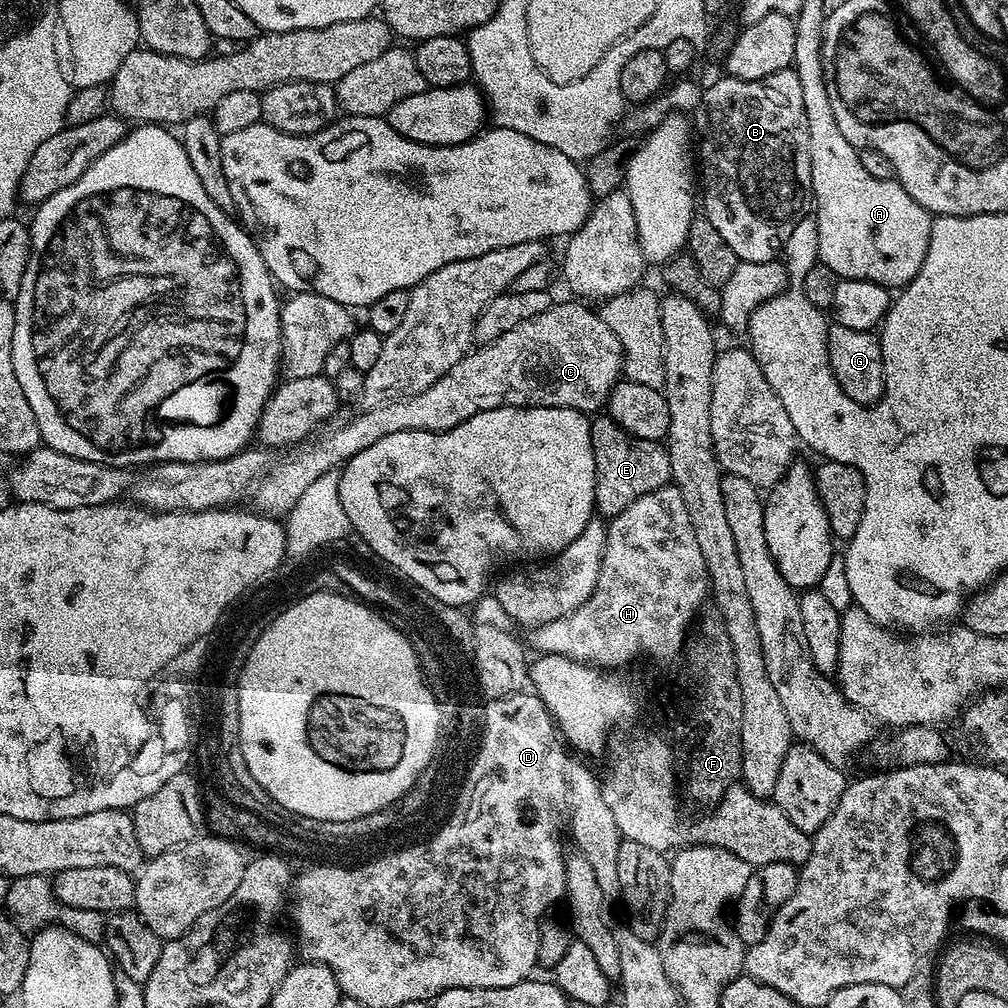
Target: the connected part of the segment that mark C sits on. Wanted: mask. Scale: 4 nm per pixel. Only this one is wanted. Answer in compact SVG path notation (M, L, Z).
M584 302L572 303L576 304L553 303L551 308L542 310L542 314L534 314L534 318L518 322L514 330L506 330L502 338L494 338L494 342L473 347L456 365L450 366L450 370L446 370L446 374L442 374L442 378L438 378L434 386L377 408L357 411L357 416L346 421L337 432L332 432L321 440L313 439L305 443L301 452L292 450L284 454L289 456L282 457L277 464L275 461L263 479L255 485L255 511L273 518L287 517L298 498L302 498L308 487L322 478L322 474L339 469L350 458L354 458L354 454L366 450L366 446L374 446L374 442L386 438L386 434L398 434L406 430L445 432L474 418L474 414L495 408L573 408L585 414L599 413L607 405L613 385L618 382L616 370L618 374L622 360L618 355L614 331L603 320L601 313L596 310L591 312Z

